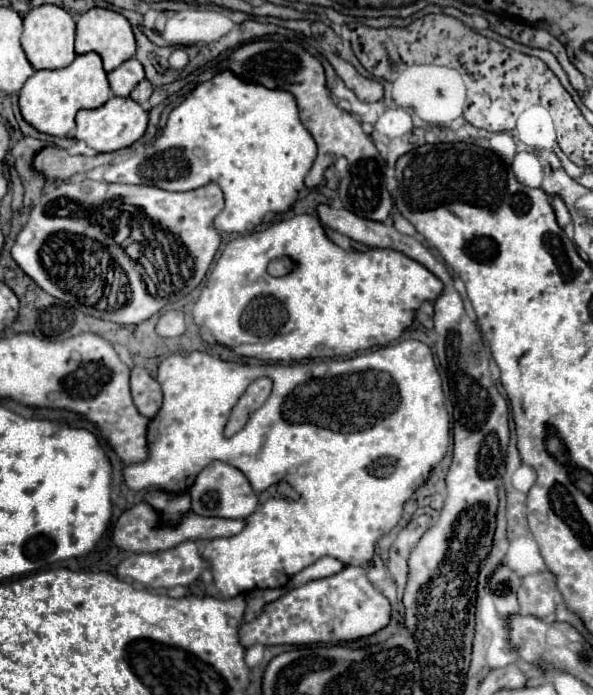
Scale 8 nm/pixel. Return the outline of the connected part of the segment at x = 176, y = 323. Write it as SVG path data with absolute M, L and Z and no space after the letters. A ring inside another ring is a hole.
M167 311L161 315L155 331L161 337L179 337L185 333L185 315L183 311Z

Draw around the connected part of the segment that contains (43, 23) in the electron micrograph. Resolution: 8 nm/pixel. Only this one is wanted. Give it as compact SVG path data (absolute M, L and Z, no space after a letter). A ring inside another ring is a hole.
M57 5L33 7L23 19L23 27L25 29L23 29L21 45L23 45L23 51L29 59L29 63L35 69L61 69L61 67L67 67L69 63L73 63L73 59L75 59L75 51L73 51L75 21L65 9L61 9Z

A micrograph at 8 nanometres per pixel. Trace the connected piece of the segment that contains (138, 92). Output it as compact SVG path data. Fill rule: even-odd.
M143 79L133 91L131 91L131 99L133 101L137 101L137 103L143 103L143 101L147 101L149 97L151 97L151 93L153 93L153 85L147 81L147 79Z

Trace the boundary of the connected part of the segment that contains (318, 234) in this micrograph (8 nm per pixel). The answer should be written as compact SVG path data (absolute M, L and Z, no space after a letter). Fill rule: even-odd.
M295 215L227 243L193 307L193 321L207 343L217 341L233 348L235 355L255 357L259 361L291 363L311 357L345 357L397 341L413 323L419 307L425 301L435 301L441 293L443 283L405 253L395 249L345 251L327 239L317 217ZM279 257L289 257L295 269L285 277L269 277L267 265Z

